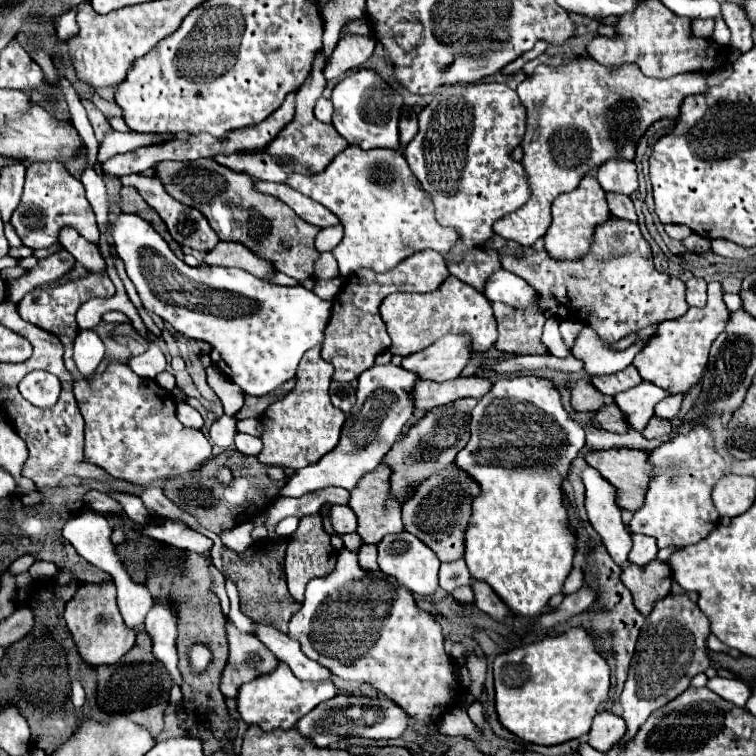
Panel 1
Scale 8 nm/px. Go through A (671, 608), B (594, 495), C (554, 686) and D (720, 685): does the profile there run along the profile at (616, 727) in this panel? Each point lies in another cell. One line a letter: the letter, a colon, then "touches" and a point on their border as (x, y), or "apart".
A: touches (625, 726)
B: apart
C: touches (592, 722)
D: apart

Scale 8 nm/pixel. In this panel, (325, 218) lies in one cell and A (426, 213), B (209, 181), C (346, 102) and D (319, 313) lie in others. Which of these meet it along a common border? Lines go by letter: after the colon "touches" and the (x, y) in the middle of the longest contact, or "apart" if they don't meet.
A: touches (314, 201)
B: touches (286, 205)
C: apart
D: apart

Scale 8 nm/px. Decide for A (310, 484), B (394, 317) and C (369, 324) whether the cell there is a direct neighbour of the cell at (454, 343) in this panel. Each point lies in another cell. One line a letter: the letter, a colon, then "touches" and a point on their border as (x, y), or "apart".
A: touches (411, 370)
B: touches (444, 336)
C: apart

